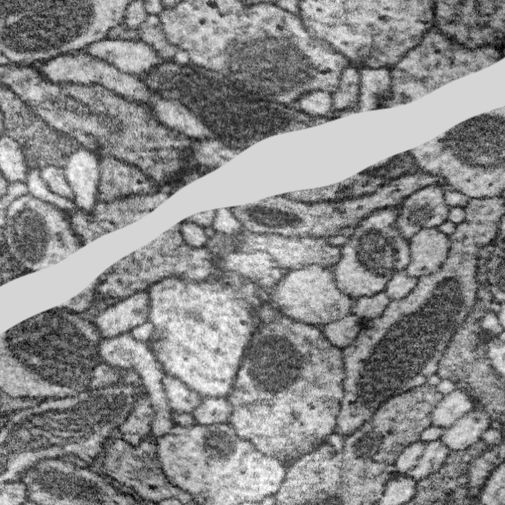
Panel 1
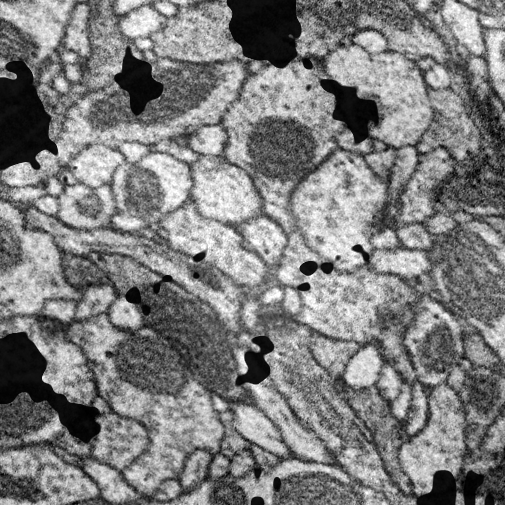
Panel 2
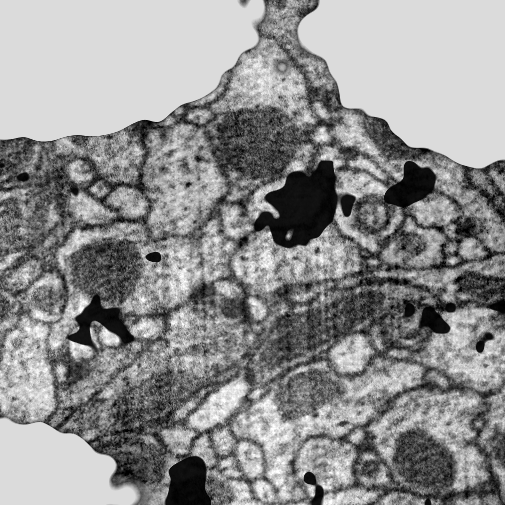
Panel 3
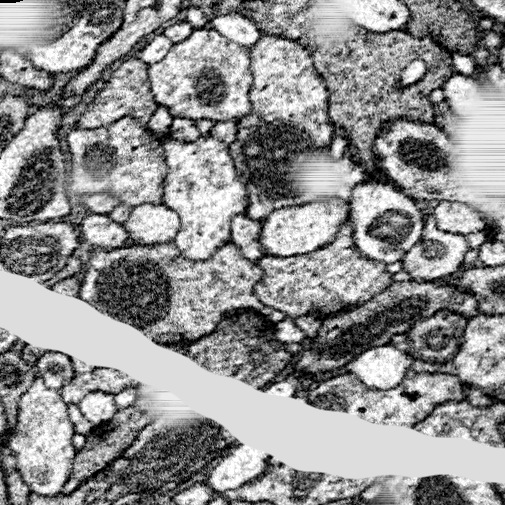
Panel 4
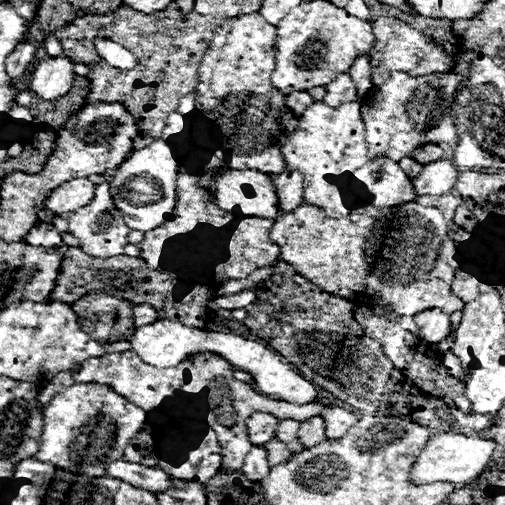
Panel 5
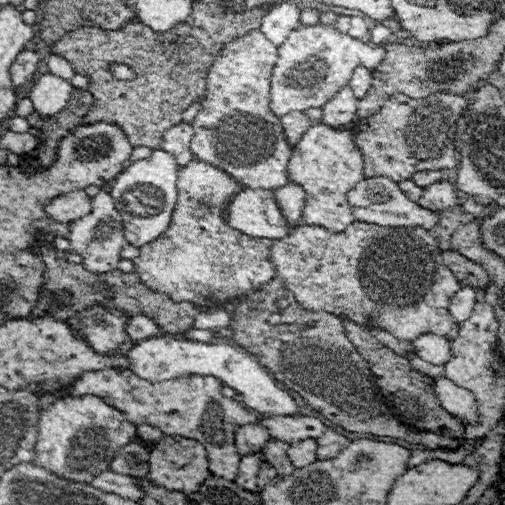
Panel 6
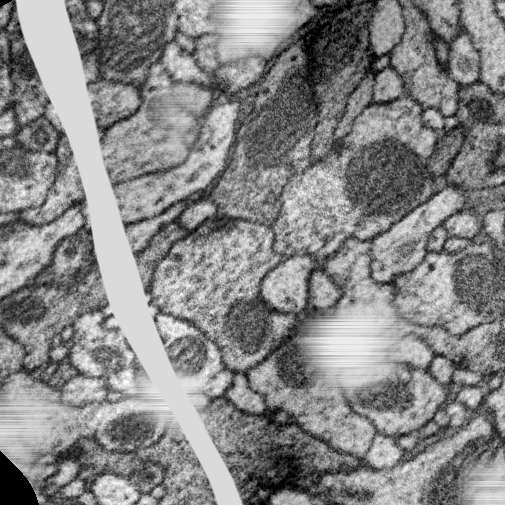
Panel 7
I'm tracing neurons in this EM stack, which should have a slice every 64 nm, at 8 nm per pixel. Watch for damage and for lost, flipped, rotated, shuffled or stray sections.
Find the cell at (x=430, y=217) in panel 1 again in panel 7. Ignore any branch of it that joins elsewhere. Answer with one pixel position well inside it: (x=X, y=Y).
(x=97, y=350)

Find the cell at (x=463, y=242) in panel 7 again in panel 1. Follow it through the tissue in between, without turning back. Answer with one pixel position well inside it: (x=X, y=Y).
(x=104, y=375)

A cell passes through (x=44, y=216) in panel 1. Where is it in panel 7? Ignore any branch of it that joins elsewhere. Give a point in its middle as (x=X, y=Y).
(x=433, y=118)

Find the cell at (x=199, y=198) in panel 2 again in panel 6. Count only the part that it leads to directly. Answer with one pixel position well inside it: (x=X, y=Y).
(x=253, y=212)

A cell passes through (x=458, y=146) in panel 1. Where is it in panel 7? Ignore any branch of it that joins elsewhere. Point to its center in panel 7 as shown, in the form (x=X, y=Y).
(x=2, y=262)

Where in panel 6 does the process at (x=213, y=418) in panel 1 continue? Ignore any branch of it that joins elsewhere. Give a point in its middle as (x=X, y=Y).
(x=295, y=124)

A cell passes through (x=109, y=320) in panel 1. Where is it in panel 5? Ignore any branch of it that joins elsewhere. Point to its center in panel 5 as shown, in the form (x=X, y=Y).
(x=438, y=178)

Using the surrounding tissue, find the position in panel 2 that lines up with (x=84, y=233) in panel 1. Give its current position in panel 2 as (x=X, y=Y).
(x=388, y=322)

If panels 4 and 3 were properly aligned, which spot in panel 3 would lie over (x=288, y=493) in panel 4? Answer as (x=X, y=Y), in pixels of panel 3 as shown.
(x=274, y=426)

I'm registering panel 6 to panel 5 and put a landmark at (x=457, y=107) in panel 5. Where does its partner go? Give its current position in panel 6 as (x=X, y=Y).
(x=457, y=130)

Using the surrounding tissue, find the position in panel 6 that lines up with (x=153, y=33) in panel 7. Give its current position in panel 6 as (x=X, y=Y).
(x=241, y=503)

